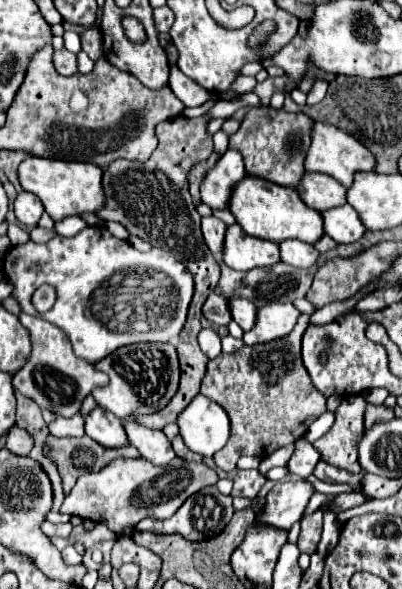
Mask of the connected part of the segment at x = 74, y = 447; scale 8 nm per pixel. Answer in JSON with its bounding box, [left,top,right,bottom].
[46,436,140,494]

